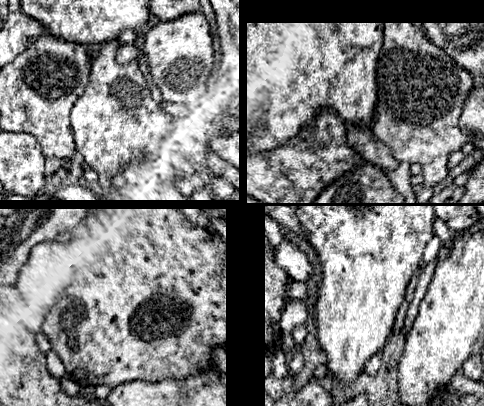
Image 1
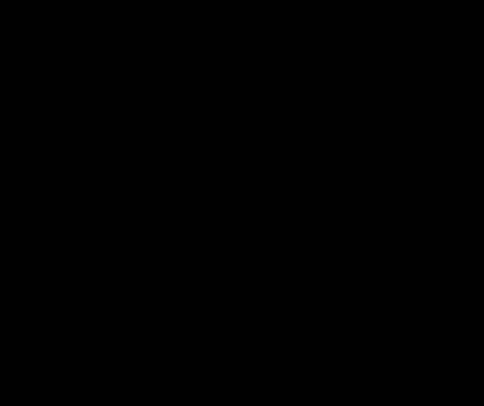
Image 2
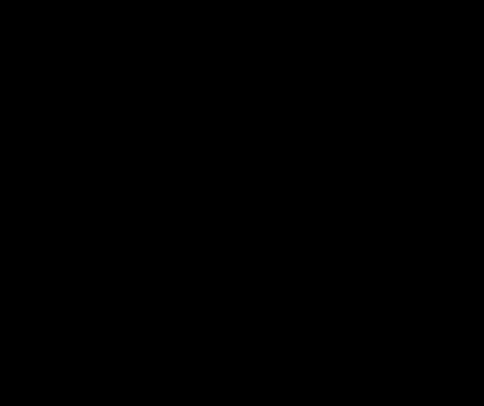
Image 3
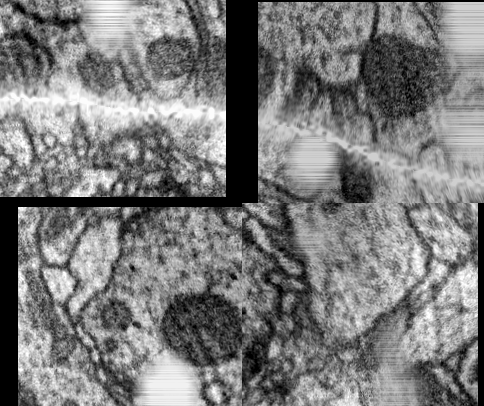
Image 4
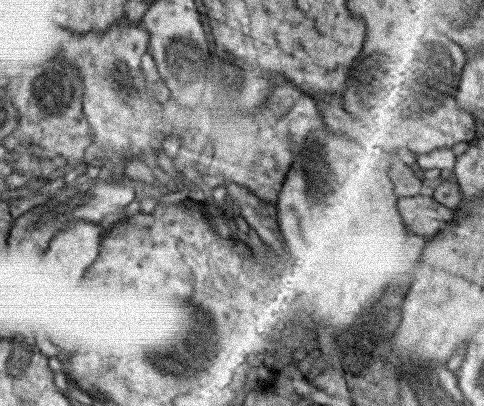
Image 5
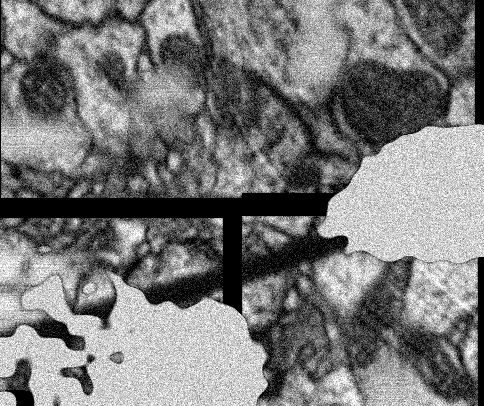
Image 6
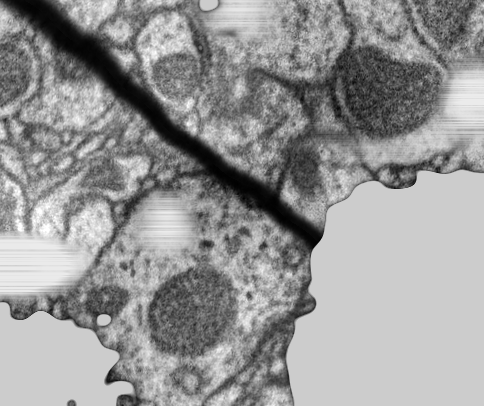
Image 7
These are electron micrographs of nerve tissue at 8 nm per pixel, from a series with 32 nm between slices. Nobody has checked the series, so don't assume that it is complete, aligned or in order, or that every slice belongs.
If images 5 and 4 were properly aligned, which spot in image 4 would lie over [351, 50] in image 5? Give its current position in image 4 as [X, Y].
[363, 33]

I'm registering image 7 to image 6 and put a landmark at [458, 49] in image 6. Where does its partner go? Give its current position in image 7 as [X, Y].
[463, 41]

